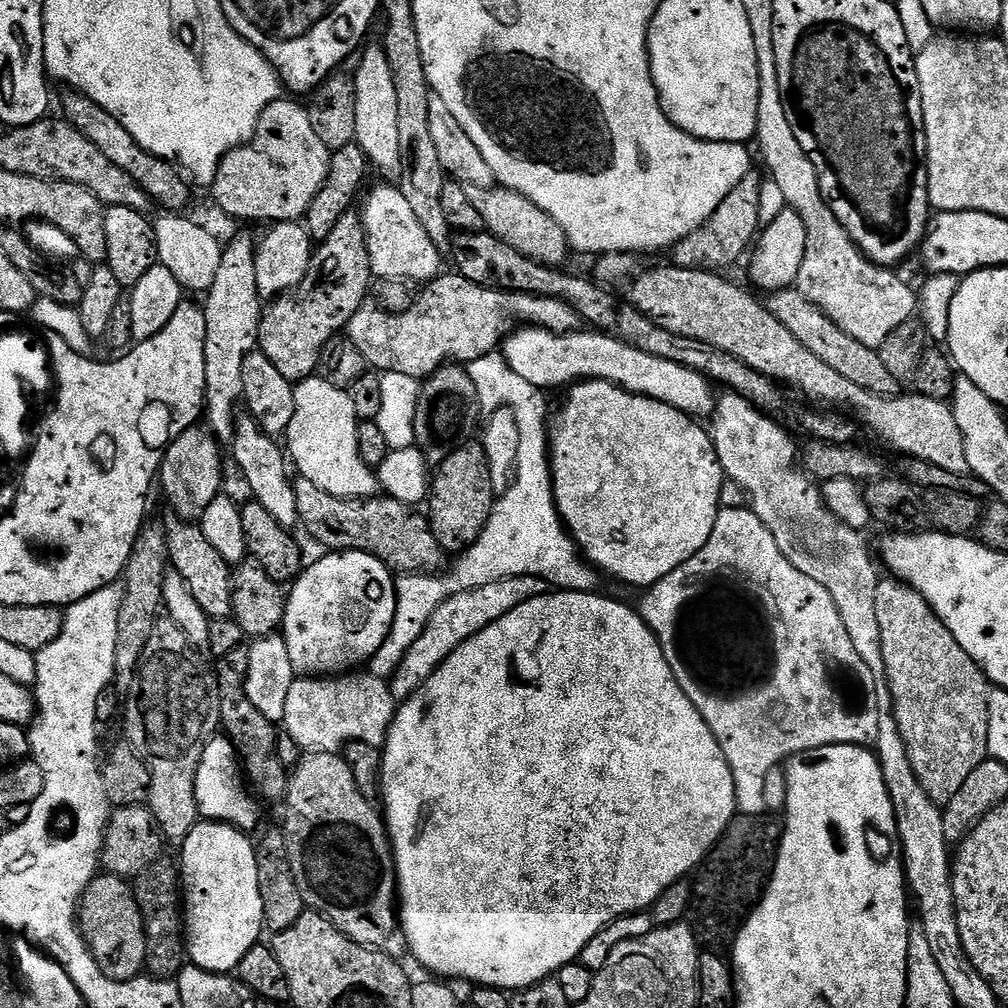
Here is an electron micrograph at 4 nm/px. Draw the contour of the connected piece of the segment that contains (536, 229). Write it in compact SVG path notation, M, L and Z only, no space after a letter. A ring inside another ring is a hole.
M470 186L466 188L466 195L478 209L478 214L482 214L485 229L502 242L506 242L506 246L514 246L518 254L526 254L526 258L534 258L534 262L553 266L565 263L563 260L567 258L568 252L570 253L567 234L562 230L562 226L558 226L558 222L554 222L554 218L550 218L550 214L546 214L534 202L530 202L530 198L518 194L513 188L503 186Z

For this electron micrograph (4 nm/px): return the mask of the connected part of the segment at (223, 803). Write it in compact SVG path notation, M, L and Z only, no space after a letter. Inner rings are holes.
M223 734L213 736L202 754L202 762L196 775L196 801L204 820L218 820L222 824L232 824L241 830L256 828L260 824L260 808L255 804L257 801L253 793L246 787L236 747Z

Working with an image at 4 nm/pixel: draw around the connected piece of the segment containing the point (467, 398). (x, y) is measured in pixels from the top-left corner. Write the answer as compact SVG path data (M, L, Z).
M460 366L439 368L420 384L420 397L417 399L417 412L414 416L415 447L428 459L429 465L439 466L455 448L469 443L475 437L472 436L475 432L477 435L481 420L482 409L478 394L467 371Z

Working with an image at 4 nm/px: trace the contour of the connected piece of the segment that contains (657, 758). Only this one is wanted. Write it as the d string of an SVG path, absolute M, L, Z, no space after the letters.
M552 590L547 594L534 598L530 602L522 602L510 614L498 618L498 622L490 622L486 630L478 630L474 638L462 642L434 674L423 684L410 699L403 701L396 709L396 716L384 739L382 759L380 761L380 787L382 789L382 815L386 821L388 838L392 842L392 858L396 861L396 882L398 885L398 915L400 927L407 951L416 955L416 960L424 968L429 968L440 978L453 976L456 980L473 980L472 984L486 988L501 990L519 990L529 988L540 980L555 977L562 966L579 961L580 952L610 922L633 912L643 912L651 909L657 900L674 882L685 879L693 870L699 869L705 856L715 848L720 835L728 828L729 822L737 815L736 795L734 794L734 774L726 762L726 754L722 754L722 746L718 746L718 738L710 734L710 726L694 710L694 702L686 698L682 686L674 678L674 670L670 670L670 662L666 662L662 646L652 633L652 628L641 618L635 607L627 608L620 600L611 600L608 596L600 596L596 592L570 592L567 590Z

